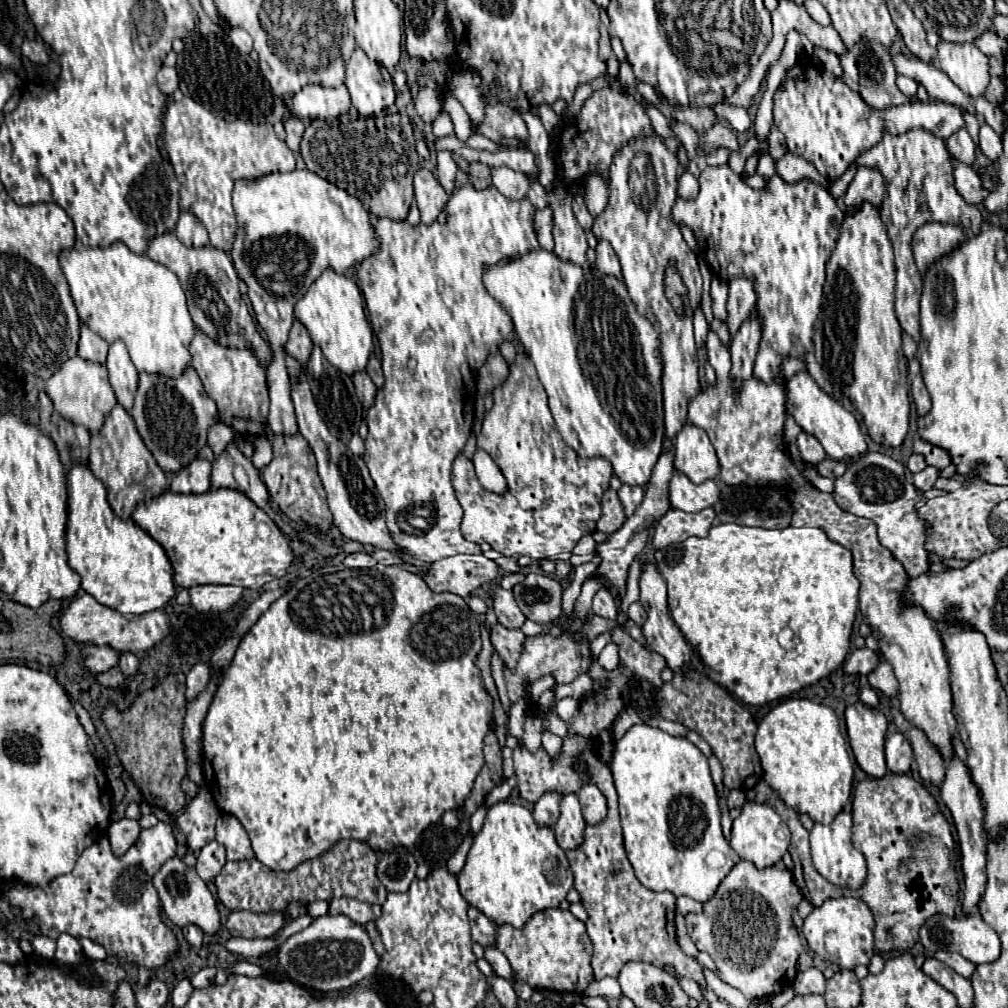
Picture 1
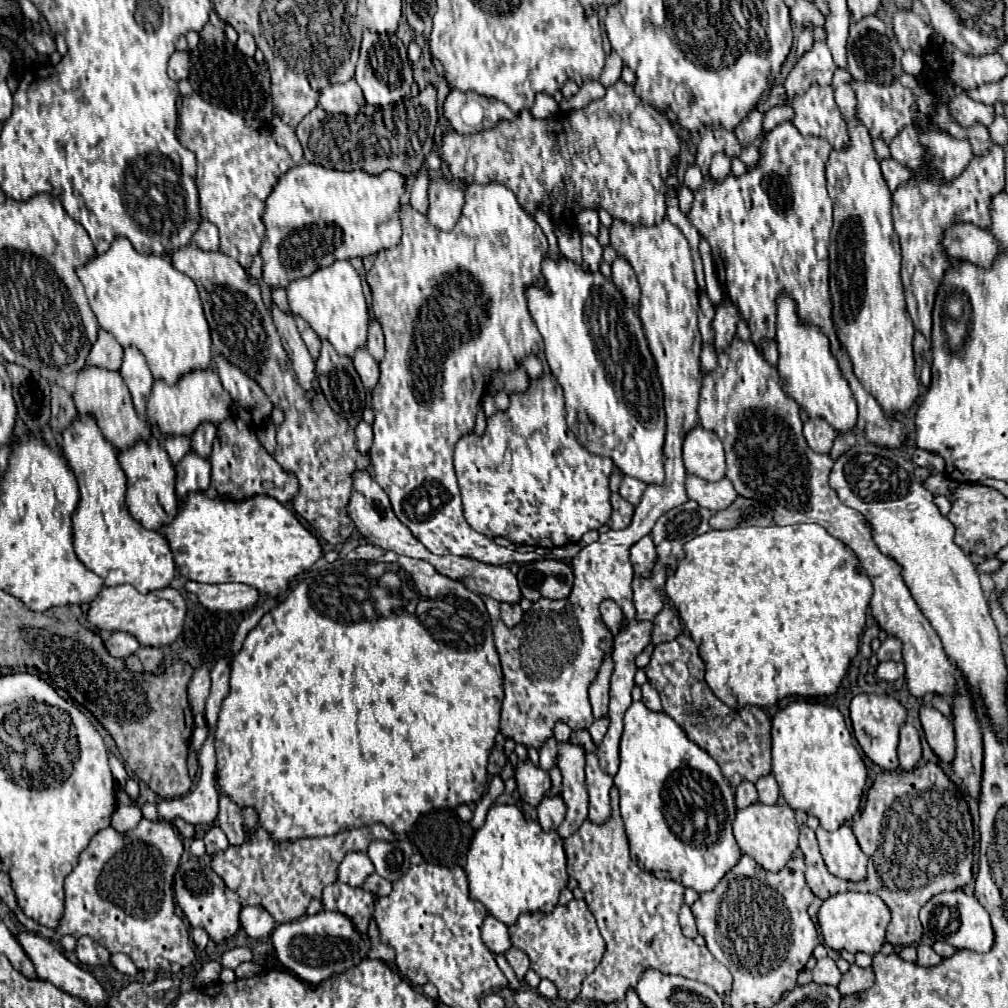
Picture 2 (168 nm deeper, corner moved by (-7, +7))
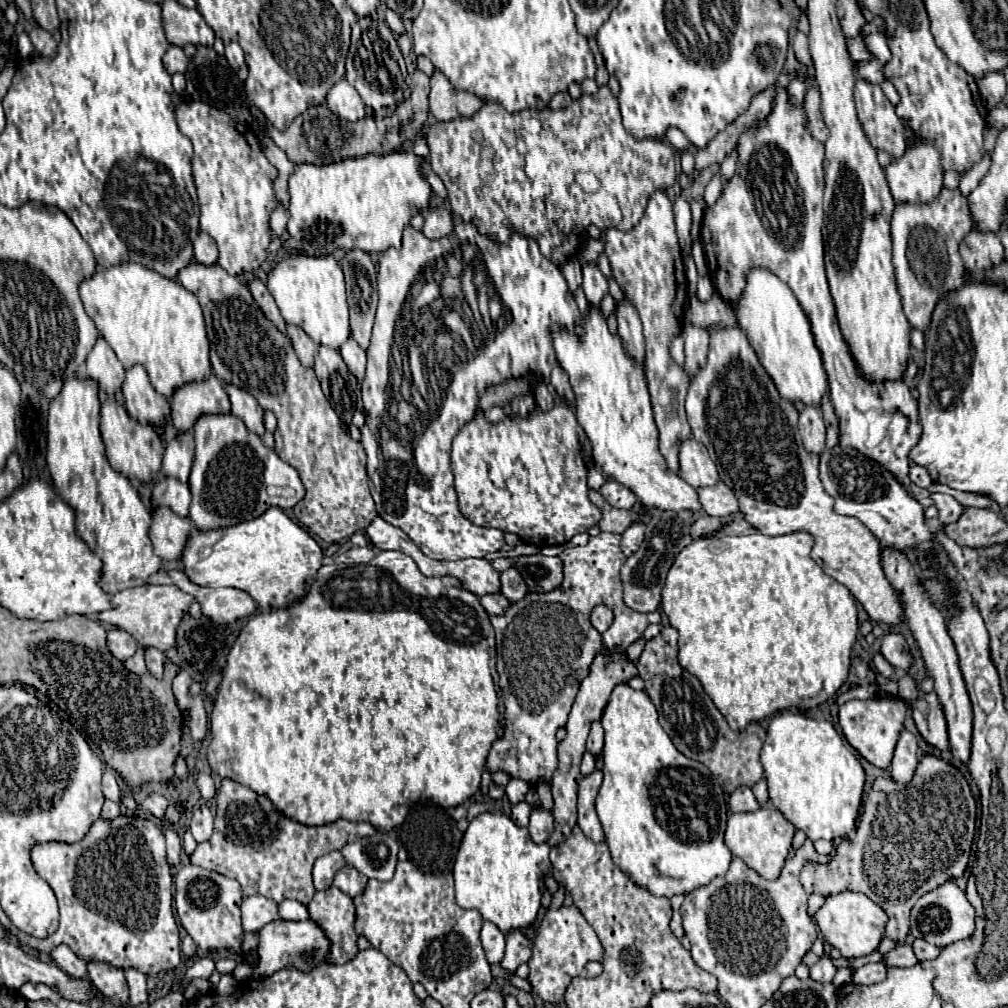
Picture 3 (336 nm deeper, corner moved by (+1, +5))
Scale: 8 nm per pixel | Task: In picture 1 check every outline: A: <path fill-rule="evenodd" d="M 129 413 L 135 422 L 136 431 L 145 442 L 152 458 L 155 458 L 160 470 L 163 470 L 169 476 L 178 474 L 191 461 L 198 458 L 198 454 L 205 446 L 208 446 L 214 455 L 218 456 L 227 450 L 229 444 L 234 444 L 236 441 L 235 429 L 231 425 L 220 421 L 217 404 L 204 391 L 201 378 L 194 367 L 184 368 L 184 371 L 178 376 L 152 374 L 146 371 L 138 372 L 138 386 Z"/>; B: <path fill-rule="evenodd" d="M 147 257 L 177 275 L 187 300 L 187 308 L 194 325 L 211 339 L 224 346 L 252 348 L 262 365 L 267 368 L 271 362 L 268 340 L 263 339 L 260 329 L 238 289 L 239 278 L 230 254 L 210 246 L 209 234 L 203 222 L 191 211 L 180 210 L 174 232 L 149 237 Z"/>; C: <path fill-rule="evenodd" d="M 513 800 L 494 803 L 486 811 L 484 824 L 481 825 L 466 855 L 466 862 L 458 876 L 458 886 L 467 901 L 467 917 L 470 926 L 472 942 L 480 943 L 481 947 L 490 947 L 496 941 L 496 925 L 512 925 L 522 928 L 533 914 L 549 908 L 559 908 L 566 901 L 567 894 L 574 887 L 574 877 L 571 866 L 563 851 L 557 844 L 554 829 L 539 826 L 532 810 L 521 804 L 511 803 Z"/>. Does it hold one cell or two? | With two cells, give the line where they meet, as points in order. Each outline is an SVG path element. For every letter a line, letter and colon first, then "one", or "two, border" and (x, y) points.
A: two, border (219, 419), (207, 431), (206, 443), (208, 445)
B: two, border (174, 231), (174, 234), (188, 246), (209, 246)
C: two, border (468, 906), (471, 905), (478, 908), (496, 924)

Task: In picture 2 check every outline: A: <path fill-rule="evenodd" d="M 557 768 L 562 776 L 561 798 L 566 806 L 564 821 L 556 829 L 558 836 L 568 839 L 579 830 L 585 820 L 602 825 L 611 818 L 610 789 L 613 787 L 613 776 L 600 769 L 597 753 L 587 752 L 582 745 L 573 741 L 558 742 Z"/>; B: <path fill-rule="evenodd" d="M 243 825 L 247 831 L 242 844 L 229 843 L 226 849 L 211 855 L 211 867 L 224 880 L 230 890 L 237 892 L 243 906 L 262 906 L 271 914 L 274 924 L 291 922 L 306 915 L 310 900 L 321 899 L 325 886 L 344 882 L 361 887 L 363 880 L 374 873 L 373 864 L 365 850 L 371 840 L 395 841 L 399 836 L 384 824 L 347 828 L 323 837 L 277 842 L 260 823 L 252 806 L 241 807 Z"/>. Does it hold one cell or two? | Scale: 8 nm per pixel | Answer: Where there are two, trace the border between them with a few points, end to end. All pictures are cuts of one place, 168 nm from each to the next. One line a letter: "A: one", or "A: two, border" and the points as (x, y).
A: two, border (587, 752), (584, 755), (584, 782), (588, 796), (587, 819)
B: two, border (364, 852), (348, 851), (342, 857), (337, 864), (337, 880)

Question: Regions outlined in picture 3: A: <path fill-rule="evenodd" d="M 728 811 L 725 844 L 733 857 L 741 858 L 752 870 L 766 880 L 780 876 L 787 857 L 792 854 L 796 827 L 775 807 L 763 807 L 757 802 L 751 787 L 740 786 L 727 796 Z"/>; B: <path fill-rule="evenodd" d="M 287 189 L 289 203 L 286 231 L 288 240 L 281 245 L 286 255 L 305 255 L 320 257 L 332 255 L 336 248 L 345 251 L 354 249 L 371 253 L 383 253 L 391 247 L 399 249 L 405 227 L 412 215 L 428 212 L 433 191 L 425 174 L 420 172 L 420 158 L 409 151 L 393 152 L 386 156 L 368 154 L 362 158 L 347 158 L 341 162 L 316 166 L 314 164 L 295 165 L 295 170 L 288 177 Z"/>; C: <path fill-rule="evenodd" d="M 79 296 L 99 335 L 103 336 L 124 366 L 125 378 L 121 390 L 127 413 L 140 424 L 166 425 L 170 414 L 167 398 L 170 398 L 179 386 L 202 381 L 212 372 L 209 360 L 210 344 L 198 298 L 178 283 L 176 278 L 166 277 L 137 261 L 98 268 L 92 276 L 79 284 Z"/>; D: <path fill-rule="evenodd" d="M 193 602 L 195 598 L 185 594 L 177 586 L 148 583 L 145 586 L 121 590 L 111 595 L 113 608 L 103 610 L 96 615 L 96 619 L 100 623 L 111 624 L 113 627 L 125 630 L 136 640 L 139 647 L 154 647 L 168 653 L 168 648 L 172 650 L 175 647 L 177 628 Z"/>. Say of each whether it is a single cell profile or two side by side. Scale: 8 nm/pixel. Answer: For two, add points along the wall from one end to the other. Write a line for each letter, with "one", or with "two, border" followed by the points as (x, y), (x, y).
A: two, border (761, 807), (753, 811), (730, 813)
B: one
C: two, border (125, 369), (135, 363), (139, 363), (145, 370), (149, 383), (166, 398)
D: one

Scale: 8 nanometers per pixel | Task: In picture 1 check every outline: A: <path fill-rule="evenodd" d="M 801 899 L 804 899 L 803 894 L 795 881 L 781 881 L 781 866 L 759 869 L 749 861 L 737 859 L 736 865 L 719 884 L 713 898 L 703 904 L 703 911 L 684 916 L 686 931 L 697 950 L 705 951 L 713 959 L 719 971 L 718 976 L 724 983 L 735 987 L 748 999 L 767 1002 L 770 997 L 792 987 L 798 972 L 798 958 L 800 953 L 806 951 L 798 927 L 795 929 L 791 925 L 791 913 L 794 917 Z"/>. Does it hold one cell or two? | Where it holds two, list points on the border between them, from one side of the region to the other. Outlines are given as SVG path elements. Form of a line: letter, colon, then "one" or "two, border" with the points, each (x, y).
A: one

